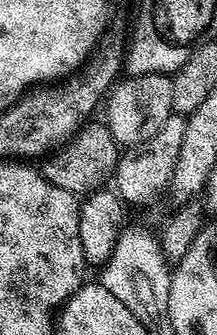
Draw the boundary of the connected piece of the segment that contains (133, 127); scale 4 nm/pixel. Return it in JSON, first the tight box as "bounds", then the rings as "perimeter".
{"bounds":[106,74,174,148],"perimeter":[[[134,74],[121,77],[106,95],[106,107],[108,106],[106,125],[114,136],[117,147],[139,148],[149,142],[174,112],[173,104],[174,88],[169,75]]]}

